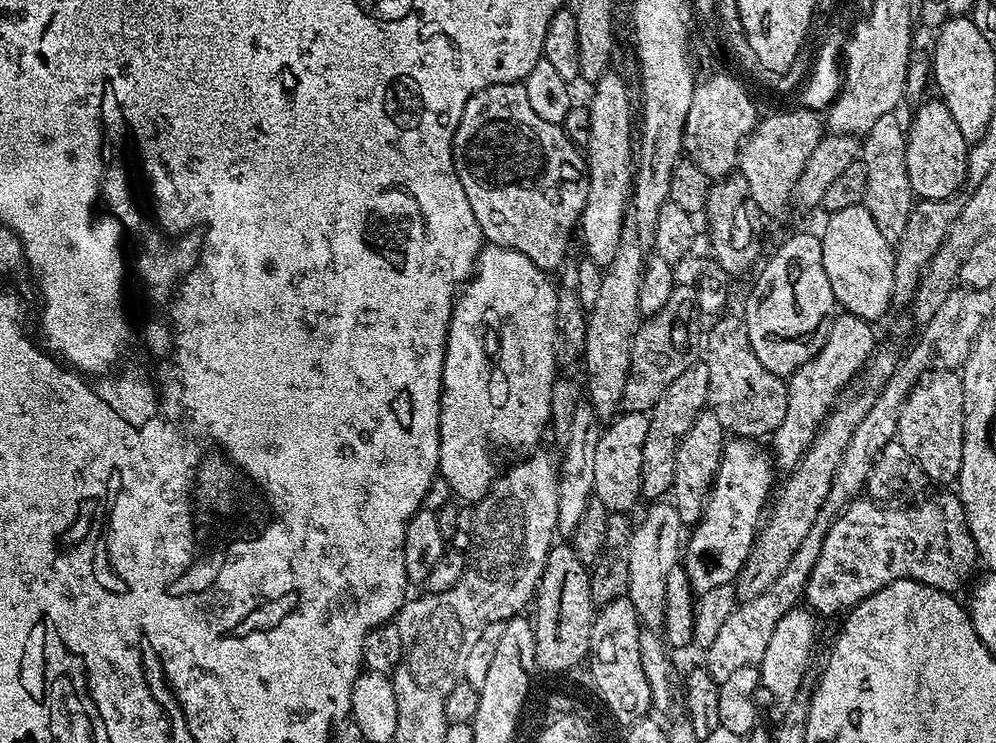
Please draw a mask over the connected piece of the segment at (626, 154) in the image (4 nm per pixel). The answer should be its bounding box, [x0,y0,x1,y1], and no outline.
[579,70,634,266]

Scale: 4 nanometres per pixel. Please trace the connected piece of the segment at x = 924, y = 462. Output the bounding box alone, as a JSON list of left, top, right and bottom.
[895,371,962,481]

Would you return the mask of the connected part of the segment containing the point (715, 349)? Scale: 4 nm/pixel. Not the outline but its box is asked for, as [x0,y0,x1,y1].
[702,319,788,438]

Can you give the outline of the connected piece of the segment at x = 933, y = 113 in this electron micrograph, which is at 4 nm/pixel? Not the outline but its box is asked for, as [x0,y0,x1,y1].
[904,98,970,201]

